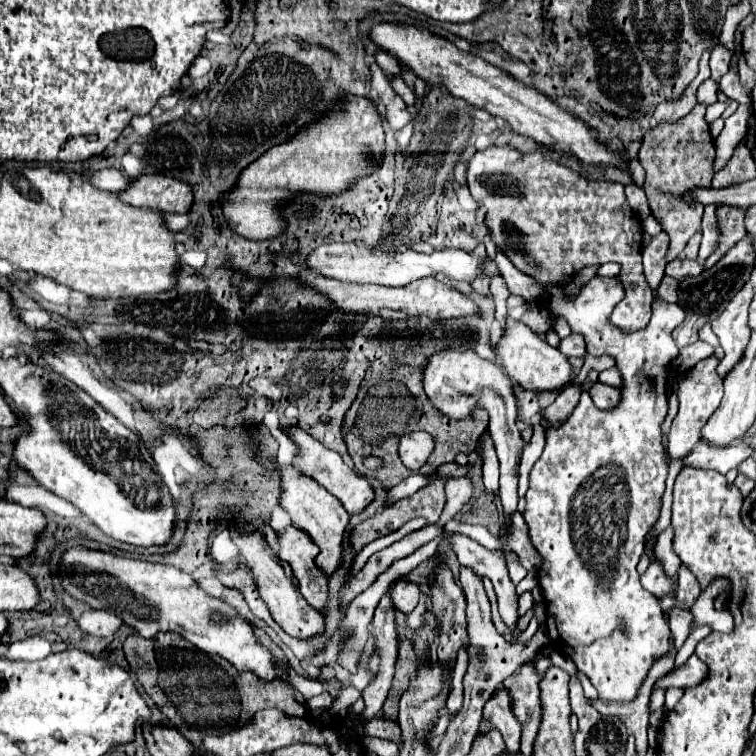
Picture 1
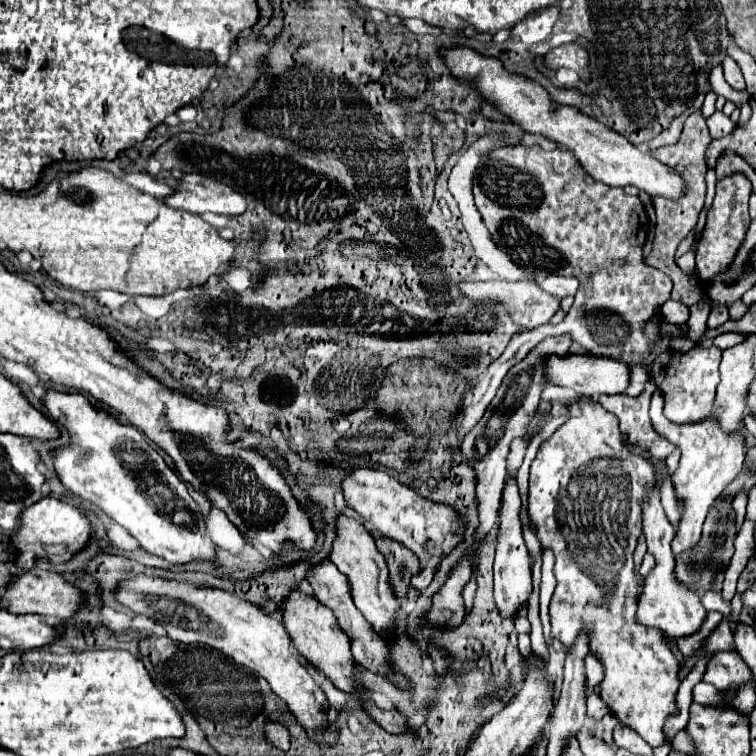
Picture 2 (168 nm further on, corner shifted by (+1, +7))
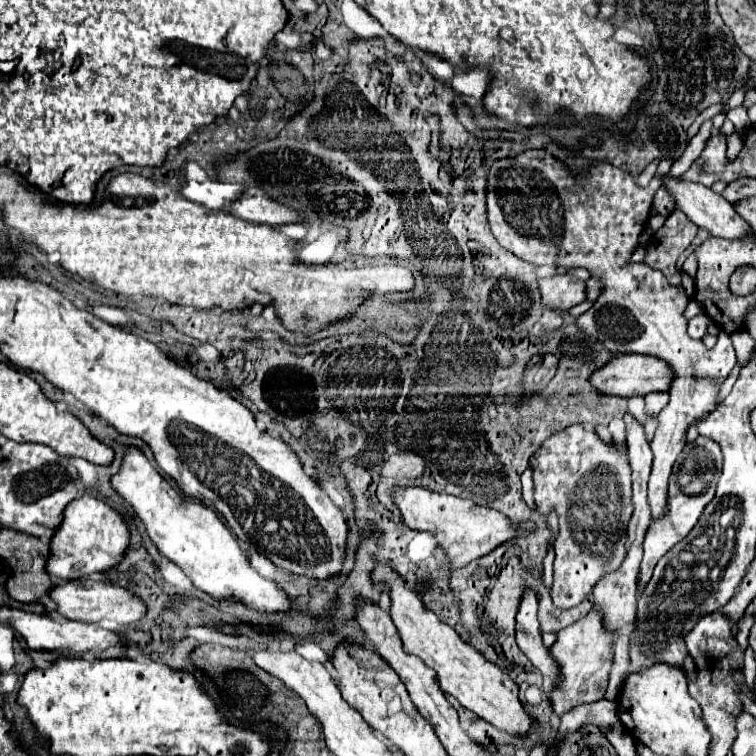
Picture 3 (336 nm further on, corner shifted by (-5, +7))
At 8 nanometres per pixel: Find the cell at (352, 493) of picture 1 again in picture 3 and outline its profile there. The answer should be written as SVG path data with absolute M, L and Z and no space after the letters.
M395 488L393 500L397 508L401 510L403 522L411 530L433 532L439 546L445 548L453 570L457 566L463 566L477 558L487 556L491 550L509 542L511 538L517 538L519 534L531 534L537 530L533 522L521 522L521 526L513 528L509 518L497 510L489 510L489 508L473 504L471 500L449 496L445 492L433 492L427 488Z

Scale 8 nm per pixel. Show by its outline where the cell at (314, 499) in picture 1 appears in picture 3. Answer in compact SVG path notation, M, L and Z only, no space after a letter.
M379 564L373 572L373 580L385 580L391 586L391 618L403 640L407 654L419 656L429 668L437 672L443 692L457 698L465 708L475 712L485 722L509 736L527 736L533 730L533 716L523 708L519 700L519 684L509 678L497 664L487 662L471 644L463 642L461 636L445 622L441 622L431 610L425 608L423 600L405 586L405 580L389 566Z

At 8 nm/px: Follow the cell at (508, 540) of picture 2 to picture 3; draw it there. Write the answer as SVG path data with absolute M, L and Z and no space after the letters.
M525 590L517 612L517 646L547 680L559 682L559 664L551 658L549 648L543 644L537 622L537 600L531 590Z

